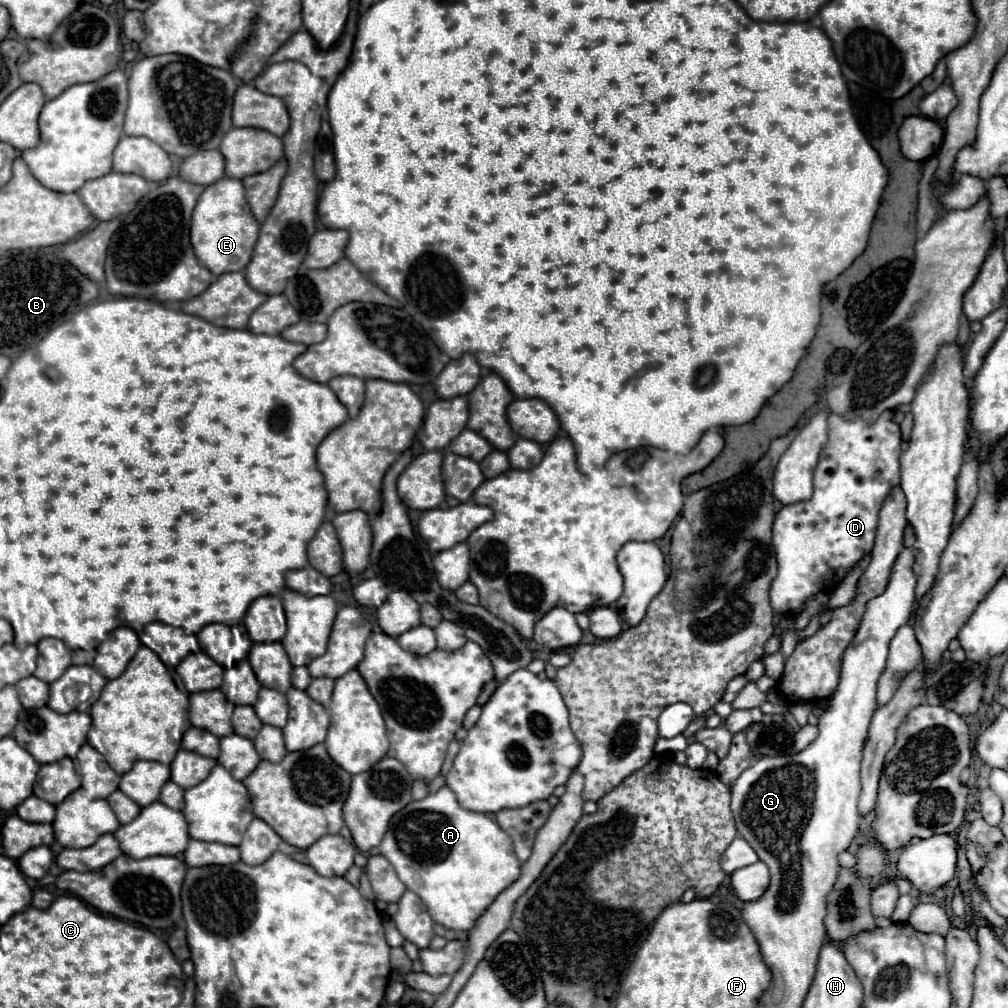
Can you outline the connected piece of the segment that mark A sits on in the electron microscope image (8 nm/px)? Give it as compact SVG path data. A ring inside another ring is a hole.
M442 786L438 792L410 802L396 812L386 836L382 838L380 854L388 858L406 888L424 900L432 920L454 932L472 930L476 920L486 912L496 896L520 878L520 860L512 848L510 836L496 824L492 816L462 808L448 786Z

